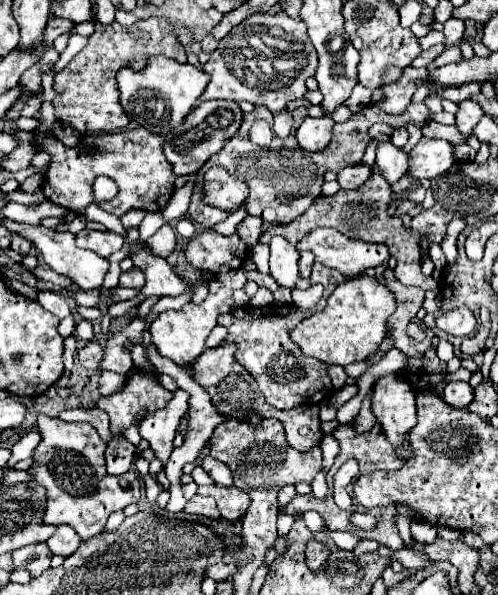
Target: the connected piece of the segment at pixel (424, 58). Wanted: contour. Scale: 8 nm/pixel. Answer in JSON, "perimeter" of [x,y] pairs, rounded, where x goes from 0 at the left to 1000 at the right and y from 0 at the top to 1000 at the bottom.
{"perimeter":[[[876,74],[876,77],[867,77],[863,84],[847,86],[847,91],[827,104],[827,111],[831,111],[831,114],[859,114],[888,84],[892,84],[892,74]]]}

